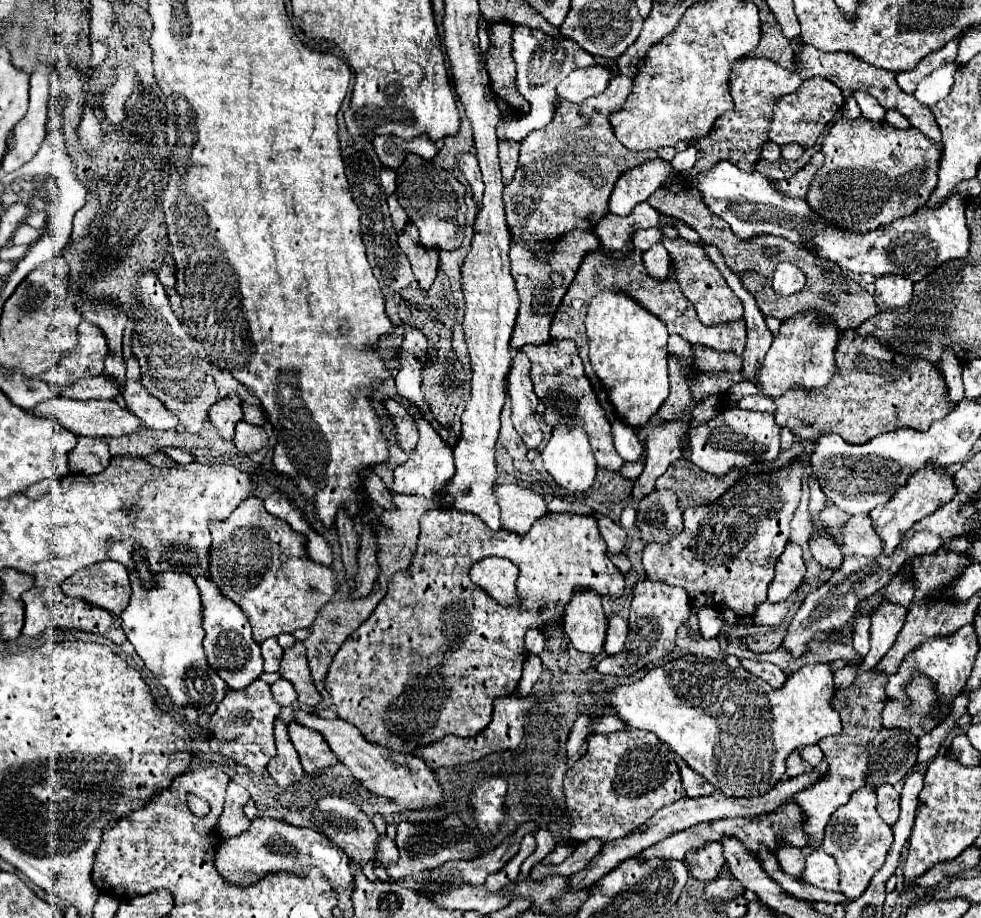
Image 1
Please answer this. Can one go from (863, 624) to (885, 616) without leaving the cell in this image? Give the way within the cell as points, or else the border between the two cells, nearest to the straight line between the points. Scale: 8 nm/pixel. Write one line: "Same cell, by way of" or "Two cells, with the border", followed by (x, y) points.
Two cells, with the border (863, 658), (870, 652), (871, 647), (870, 617)

